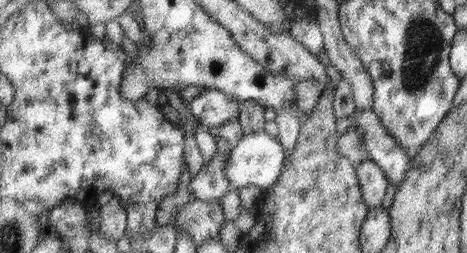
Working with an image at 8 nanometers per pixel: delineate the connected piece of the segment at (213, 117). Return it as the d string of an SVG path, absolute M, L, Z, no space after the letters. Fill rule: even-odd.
M217 89L202 90L190 103L191 113L207 127L219 127L238 118L240 103Z

